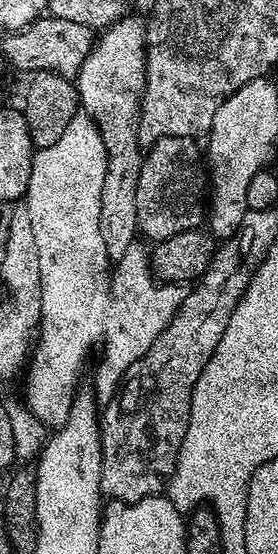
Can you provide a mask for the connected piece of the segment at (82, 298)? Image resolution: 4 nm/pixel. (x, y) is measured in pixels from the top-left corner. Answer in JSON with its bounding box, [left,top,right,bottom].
[24,112,187,428]

